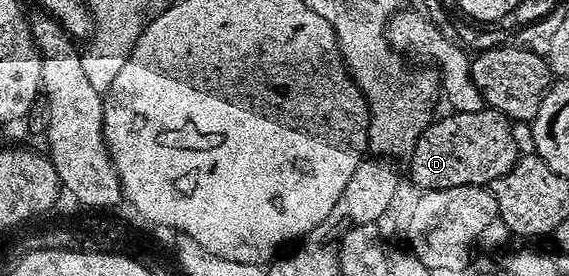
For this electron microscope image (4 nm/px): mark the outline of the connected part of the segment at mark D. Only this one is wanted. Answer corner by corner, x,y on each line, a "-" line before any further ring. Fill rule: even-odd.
485,107
482,111
462,111
461,113
449,112
449,117
441,121
433,120
423,129
416,138
416,146
412,148
407,158
408,173
412,181
417,185
417,190
445,189
446,187
462,187
463,185
491,186
494,179
506,175
516,165
518,152
516,153
516,133
513,122
499,113
497,109

